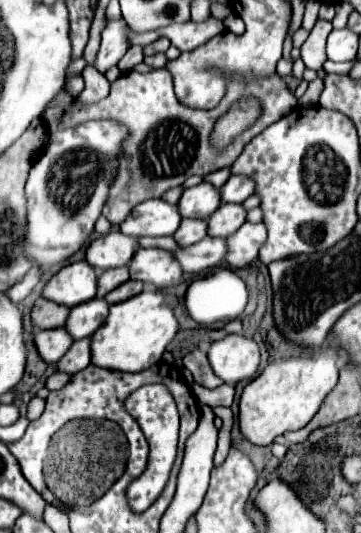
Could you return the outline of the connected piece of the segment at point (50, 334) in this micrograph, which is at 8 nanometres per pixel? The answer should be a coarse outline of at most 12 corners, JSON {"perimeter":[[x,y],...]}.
{"perimeter":[[64,327],[34,335],[40,359],[52,365],[68,351]]}

